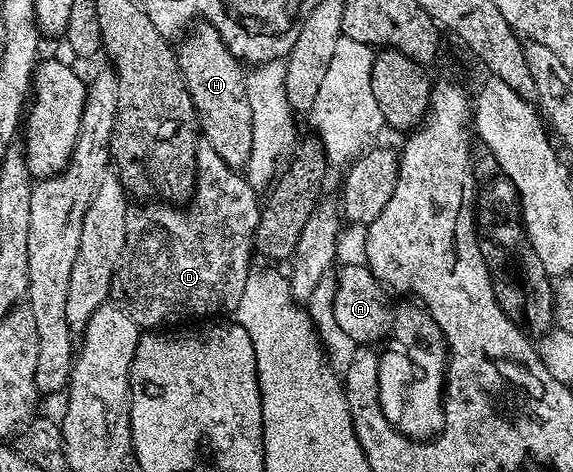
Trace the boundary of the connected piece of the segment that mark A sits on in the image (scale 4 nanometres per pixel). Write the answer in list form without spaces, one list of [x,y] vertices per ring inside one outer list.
[[[348,263],[343,266],[340,277],[335,278],[336,294],[334,295],[334,319],[338,327],[350,335],[358,343],[376,343],[379,337],[388,337],[393,333],[404,344],[408,357],[381,356],[378,371],[379,402],[383,414],[391,425],[400,432],[415,440],[423,440],[425,435],[434,433],[444,417],[443,388],[446,384],[446,342],[436,321],[429,315],[427,309],[419,304],[407,305],[407,300],[400,299],[397,305],[388,302],[389,294],[385,286],[376,280],[371,269],[360,263]]]

